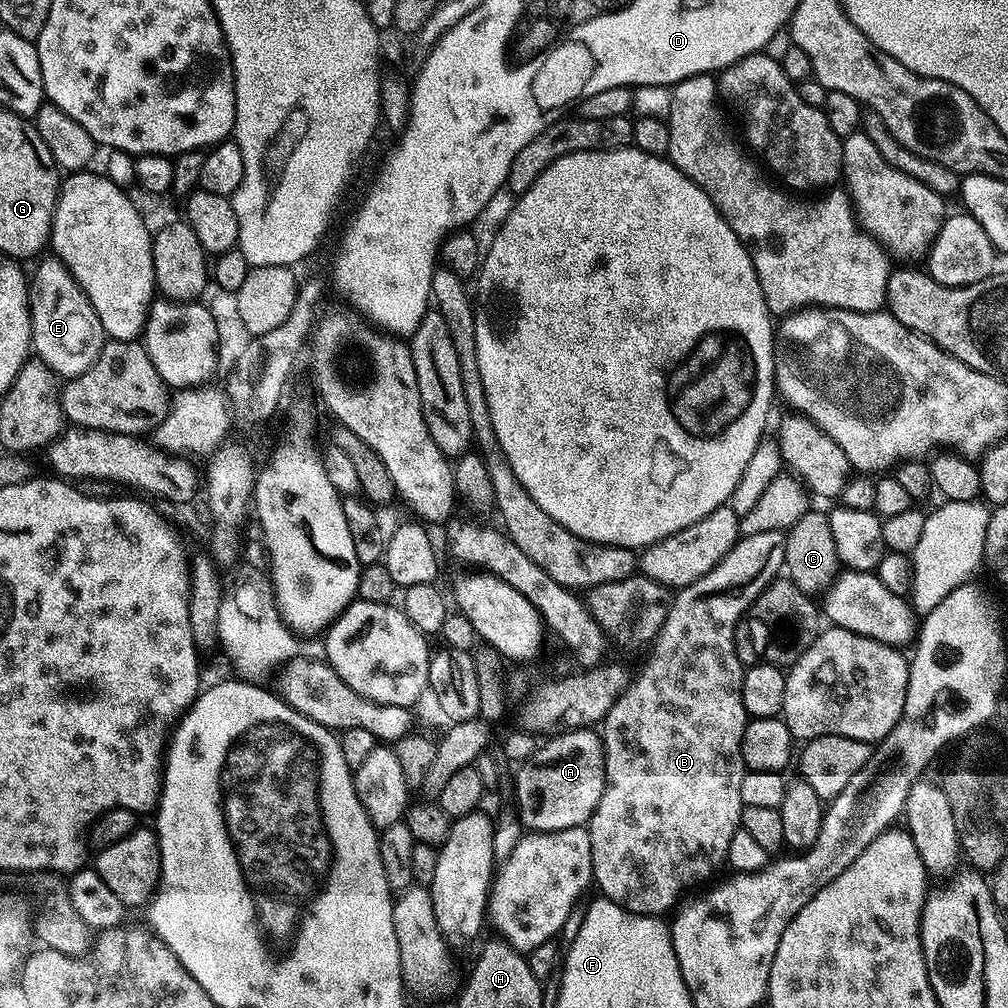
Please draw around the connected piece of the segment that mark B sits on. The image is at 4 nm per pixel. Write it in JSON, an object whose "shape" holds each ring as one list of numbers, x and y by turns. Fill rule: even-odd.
{"shape":[[784,532,741,536,730,550,730,554,726,554,726,558,722,558,722,562,718,562,718,566,714,566,710,574,698,578,698,582,690,586,679,589,671,597,666,622,662,622,660,633,647,649,648,657,645,658,640,673,627,681,627,687,604,716,602,739,606,786,602,790,602,802,598,802,596,813,588,819,586,825,592,847,592,878,595,887,600,887,599,895,603,899,613,900,628,912,637,912,643,916,660,916,667,908,672,910,677,907,687,888,710,879,720,867,725,867,730,850,730,838,734,838,734,834,741,828,740,815,744,809,742,778,746,771,742,758,742,734,750,719,748,711,742,706,742,678,745,665,740,663,736,653,736,624,744,617,744,611,762,594,762,590,781,575,784,566,784,538]]}

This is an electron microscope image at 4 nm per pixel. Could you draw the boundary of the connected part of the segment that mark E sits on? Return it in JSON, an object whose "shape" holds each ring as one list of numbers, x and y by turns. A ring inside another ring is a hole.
{"shape":[[55,258,41,259,33,272,30,272,28,303,32,318,31,351,57,377,71,378,78,374,86,374,94,366,98,354,102,354,106,343,104,327,90,306,90,298,74,282,70,270]]}

